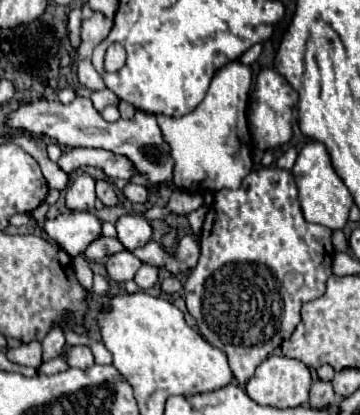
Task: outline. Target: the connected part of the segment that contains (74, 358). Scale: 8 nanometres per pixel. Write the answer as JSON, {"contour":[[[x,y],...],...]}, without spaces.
{"contour":[[[65,344],[63,348],[63,358],[71,368],[89,368],[93,366],[93,352],[89,346],[69,346]]]}

